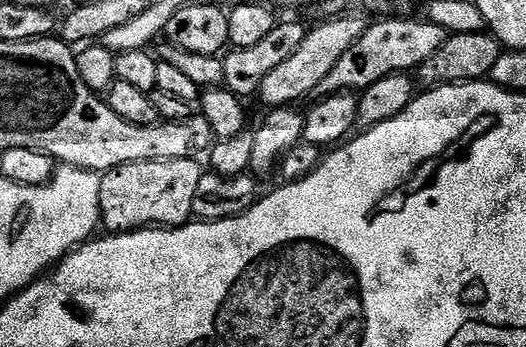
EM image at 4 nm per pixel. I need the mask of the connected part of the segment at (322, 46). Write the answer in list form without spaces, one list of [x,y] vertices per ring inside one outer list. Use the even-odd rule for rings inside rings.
[[[339,16],[336,20],[327,20],[324,24],[312,27],[307,33],[305,42],[301,47],[281,66],[276,66],[265,82],[261,82],[257,96],[267,103],[268,109],[286,108],[298,105],[298,100],[303,100],[307,95],[318,93],[321,82],[329,75],[329,70],[345,58],[345,54],[352,49],[353,45],[365,34],[368,21],[363,21],[359,16]]]

